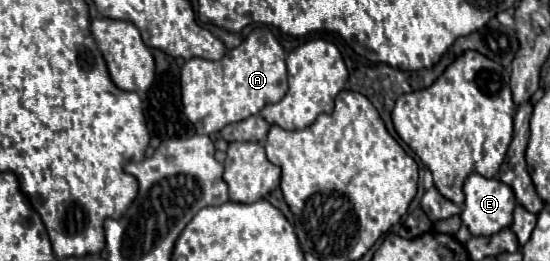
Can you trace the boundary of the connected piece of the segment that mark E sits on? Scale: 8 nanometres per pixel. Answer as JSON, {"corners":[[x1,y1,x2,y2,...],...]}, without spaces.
{"corners":[[473,172,465,180,463,190,465,190,465,208,463,208,461,220,471,230,473,236,493,236,499,230,511,226,511,222,513,222,513,208,517,204,511,186,503,184,497,178,485,178,485,176]]}

